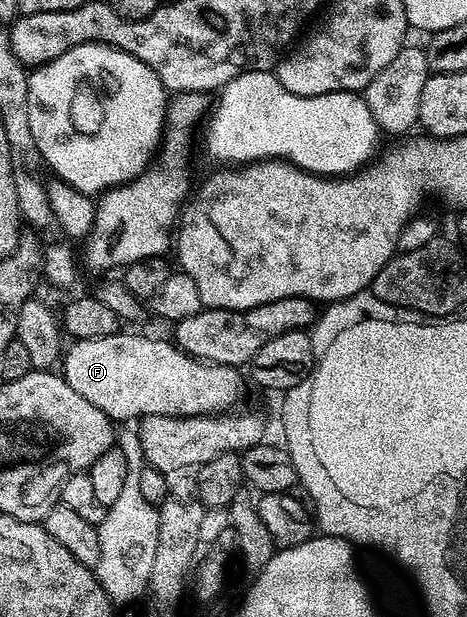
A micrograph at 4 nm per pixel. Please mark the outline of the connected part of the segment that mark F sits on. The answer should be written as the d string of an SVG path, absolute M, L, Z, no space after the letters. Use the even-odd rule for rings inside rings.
M119 330L108 338L74 340L71 348L69 345L65 349L60 372L76 394L88 398L92 406L104 410L104 414L115 422L134 422L144 416L201 416L231 411L242 396L242 376L238 373L241 371L233 364L207 364L197 360L166 340L133 336L126 330Z

